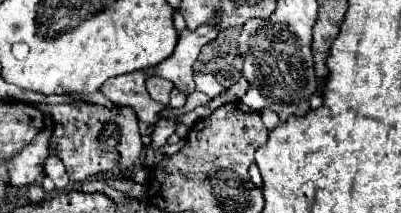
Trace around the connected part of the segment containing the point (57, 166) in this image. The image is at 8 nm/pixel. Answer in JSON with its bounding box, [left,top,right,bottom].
[44,157,68,189]

